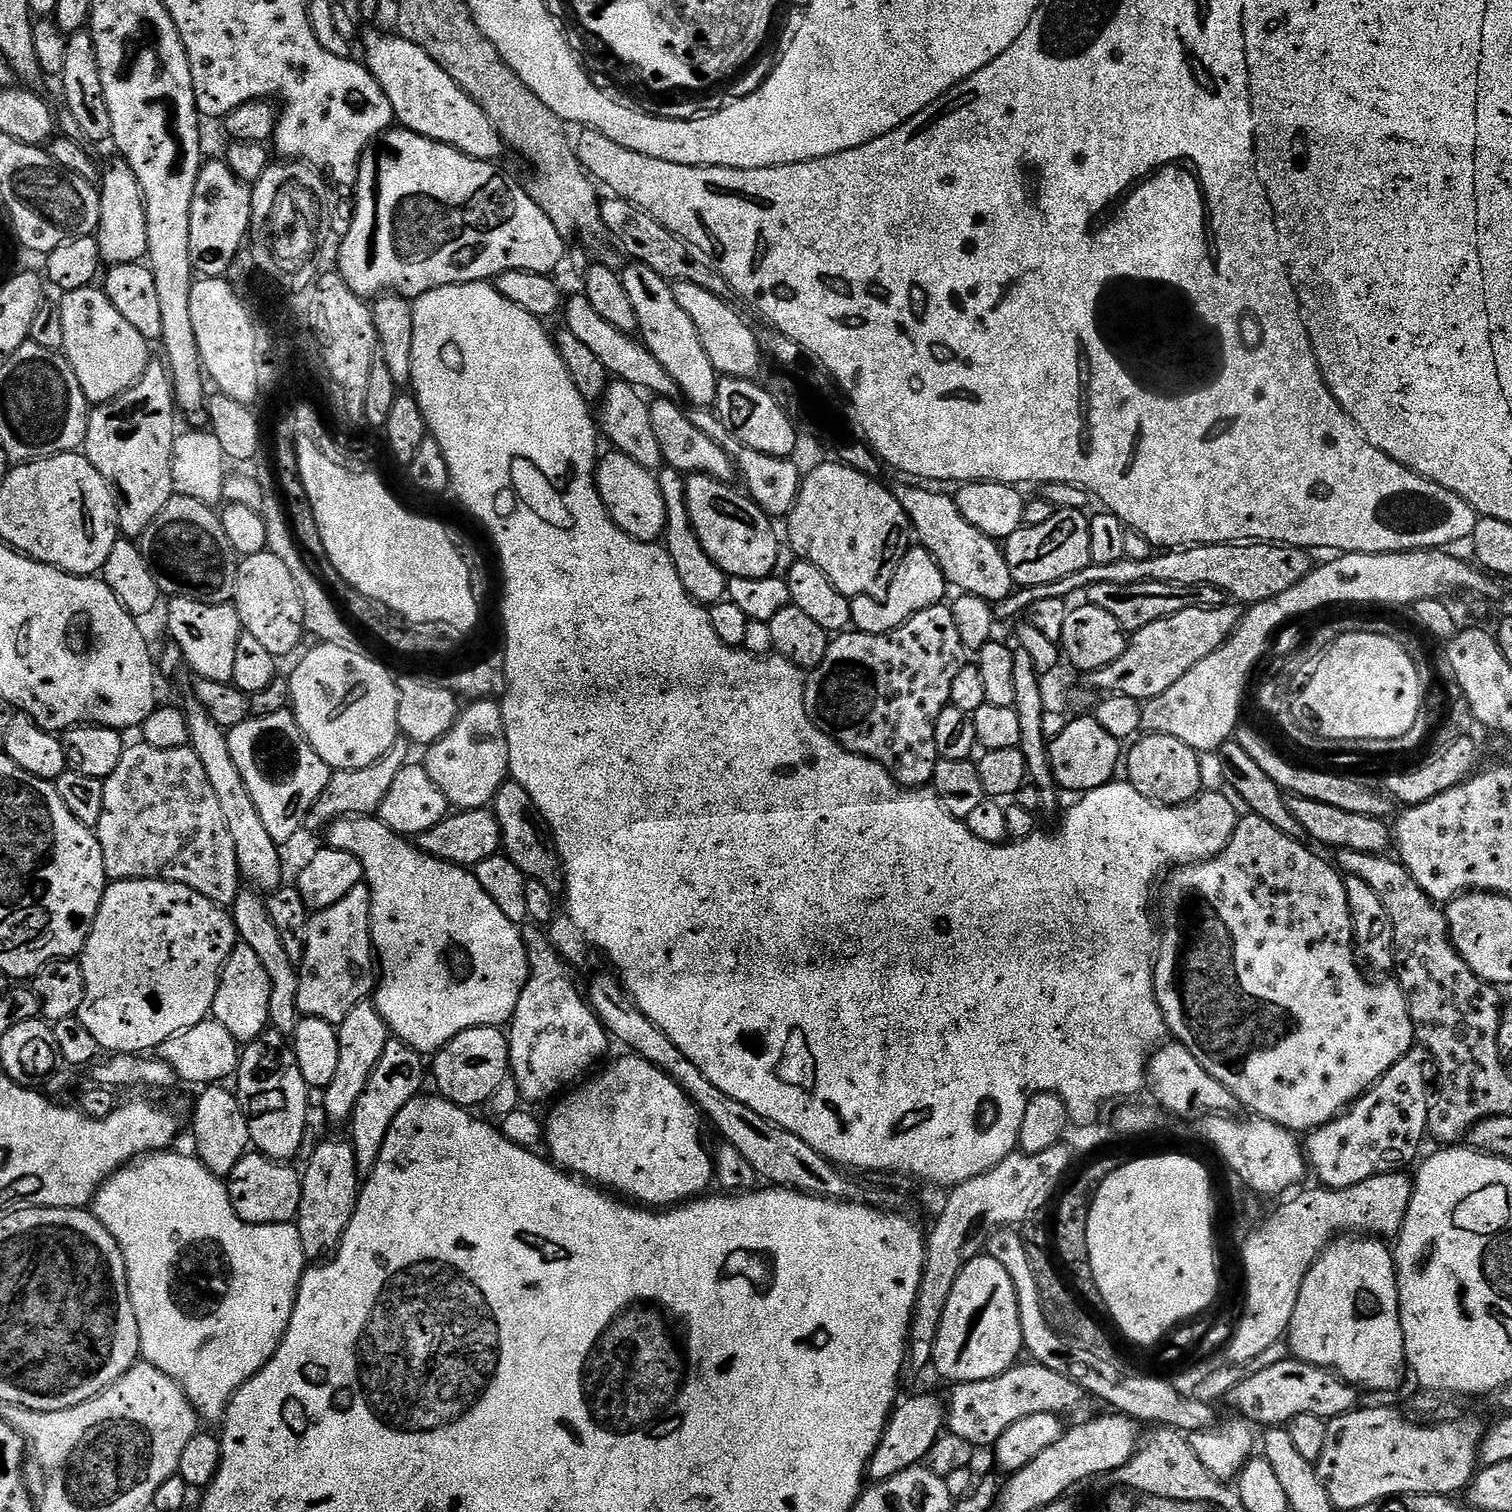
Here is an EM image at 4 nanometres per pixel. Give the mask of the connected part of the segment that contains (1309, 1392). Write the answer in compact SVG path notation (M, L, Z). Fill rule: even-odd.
M1289 1358L1240 1381L1231 1390L1230 1399L1243 1419L1253 1426L1261 1424L1261 1429L1267 1430L1291 1424L1298 1414L1314 1414L1326 1421L1334 1416L1345 1416L1356 1411L1361 1403L1359 1395L1355 1384L1347 1384L1335 1372Z

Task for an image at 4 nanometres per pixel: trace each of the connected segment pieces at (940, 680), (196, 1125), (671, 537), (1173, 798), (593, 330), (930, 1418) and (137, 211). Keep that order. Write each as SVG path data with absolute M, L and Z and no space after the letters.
M944 602L914 614L914 618L910 618L905 624L886 634L866 634L855 630L845 630L829 643L826 658L822 658L820 665L807 673L804 681L806 714L810 714L810 722L814 722L814 726L818 726L818 730L822 730L822 734L834 738L834 742L841 744L846 751L864 756L867 760L873 760L882 765L896 779L896 783L901 788L923 788L931 785L938 759L934 746L934 722L938 718L938 714L942 714L942 710L949 707L950 685L953 684L954 677L958 675L958 670L964 668L965 663L966 650L962 646L962 638L958 638L958 630L954 627L954 614L951 607Z
M208 1086L203 1089L204 1092L196 1100L196 1109L192 1112L192 1132L196 1135L195 1155L202 1163L211 1170L214 1175L226 1178L238 1162L249 1152L252 1139L250 1138L250 1126L246 1114L240 1105L240 1099L236 1097L235 1091L228 1086Z
M664 467L657 473L659 490L662 491L662 502L666 502L666 526L664 527L663 543L670 554L670 562L674 562L674 570L678 570L678 579L686 586L686 594L694 598L697 604L711 606L725 599L728 591L729 577L702 550L702 542L698 542L698 534L690 522L690 514L686 506L687 479L676 468Z
M1144 734L1132 746L1133 748L1129 752L1127 749L1126 752L1126 780L1134 786L1134 790L1138 790L1138 794L1156 804L1185 804L1200 795L1200 783L1204 780L1204 772L1200 769L1202 756L1190 746L1186 746L1186 742L1178 742L1178 738L1169 736Z
M583 294L567 297L562 308L563 316L563 327L568 328L570 334L575 334L602 361L602 366L606 366L609 377L631 384L633 388L643 390L645 393L656 392L652 394L660 398L680 396L674 378L670 378L670 374L666 374L666 370L662 370L662 362L658 362L658 358L654 358L654 354L650 354L648 347L635 335L625 334L614 326L610 326L610 322L606 322L606 318L599 316L598 310L594 310L594 306L590 306L590 302Z
M912 1396L909 1400L901 1399L896 1407L892 1409L892 1417L888 1420L886 1430L874 1450L874 1454L868 1463L866 1473L867 1479L872 1482L879 1482L893 1478L894 1475L906 1470L908 1467L914 1467L921 1462L927 1461L930 1454L930 1446L942 1435L946 1428L946 1404L942 1399L936 1396Z
M113 159L112 169L103 173L98 184L100 226L94 235L100 243L100 258L105 265L138 264L148 255L148 223L144 195L126 161Z

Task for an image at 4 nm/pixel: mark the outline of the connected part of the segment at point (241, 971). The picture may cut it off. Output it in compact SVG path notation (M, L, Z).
M237 943L228 955L228 961L220 971L220 985L214 998L212 1016L222 1026L226 1026L230 1034L234 1034L236 1043L241 1046L251 1044L269 1031L270 978L266 978L266 969L258 959L258 954L250 950L250 946Z

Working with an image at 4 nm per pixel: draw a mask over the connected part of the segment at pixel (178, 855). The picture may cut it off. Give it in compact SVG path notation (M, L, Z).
M143 742L125 747L122 762L104 780L104 793L102 794L102 818L98 818L95 829L98 842L102 846L102 862L104 872L109 881L114 880L169 880L171 884L181 884L206 898L210 902L221 906L231 906L236 900L236 895L242 887L242 877L238 866L238 850L234 850L234 834L230 834L230 826L226 826L226 814L222 814L222 805L214 794L214 786L210 786L210 778L206 778L206 770L202 762L198 762L198 754L194 754L191 746L175 748L174 750L158 750L154 746Z

